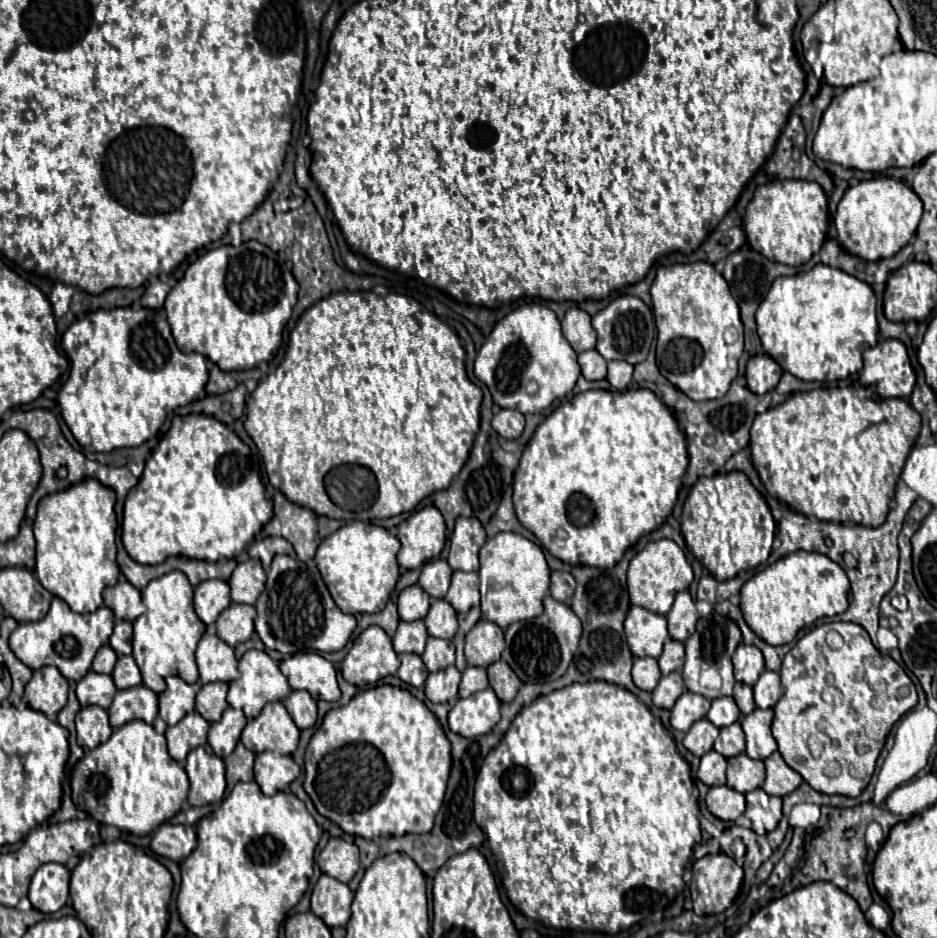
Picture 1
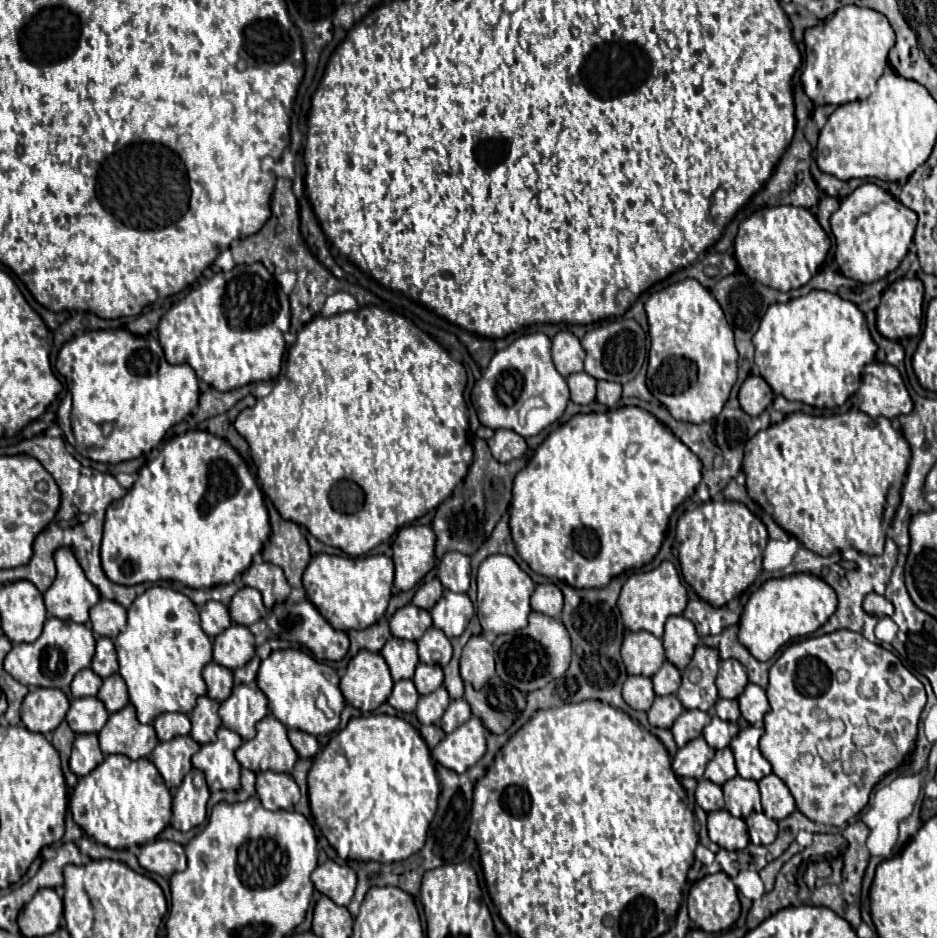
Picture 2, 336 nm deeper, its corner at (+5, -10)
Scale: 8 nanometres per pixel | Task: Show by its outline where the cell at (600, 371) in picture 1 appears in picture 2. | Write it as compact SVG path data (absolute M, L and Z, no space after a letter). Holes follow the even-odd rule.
M572 373L566 377L570 387L570 399L578 405L590 405L596 397L596 379L592 379L588 373Z

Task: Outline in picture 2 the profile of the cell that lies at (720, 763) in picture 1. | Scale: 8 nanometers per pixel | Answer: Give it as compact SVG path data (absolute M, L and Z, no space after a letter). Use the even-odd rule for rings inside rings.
M700 779L700 781L698 781L698 789L696 789L696 801L698 801L698 805L700 805L706 813L724 809L722 787L716 785L716 783L712 783L712 781Z

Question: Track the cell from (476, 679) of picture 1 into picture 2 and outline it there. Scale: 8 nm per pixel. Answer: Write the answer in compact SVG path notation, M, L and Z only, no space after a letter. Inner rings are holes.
M456 699L456 701L450 701L446 713L440 719L440 727L444 729L446 735L450 735L456 727L466 723L470 717L472 717L472 713L470 713L468 703L464 699Z

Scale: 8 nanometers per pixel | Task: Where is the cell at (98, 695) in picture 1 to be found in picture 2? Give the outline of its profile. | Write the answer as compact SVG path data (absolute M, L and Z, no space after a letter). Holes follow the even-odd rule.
M96 697L74 699L66 713L66 723L74 733L98 733L106 721L108 711Z

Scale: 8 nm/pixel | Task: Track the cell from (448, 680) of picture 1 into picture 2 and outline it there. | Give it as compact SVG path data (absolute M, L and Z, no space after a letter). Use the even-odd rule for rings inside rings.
M438 687L436 691L432 691L430 695L422 695L420 697L420 703L416 707L416 717L420 723L424 725L432 725L432 723L438 723L440 717L444 715L446 707L450 703L450 697L448 697L448 691L444 687Z

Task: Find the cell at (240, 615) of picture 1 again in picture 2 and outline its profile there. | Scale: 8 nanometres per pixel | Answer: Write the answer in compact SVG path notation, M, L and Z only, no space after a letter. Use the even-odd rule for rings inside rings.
M232 625L214 639L214 661L228 669L244 667L254 657L254 635L244 625Z

